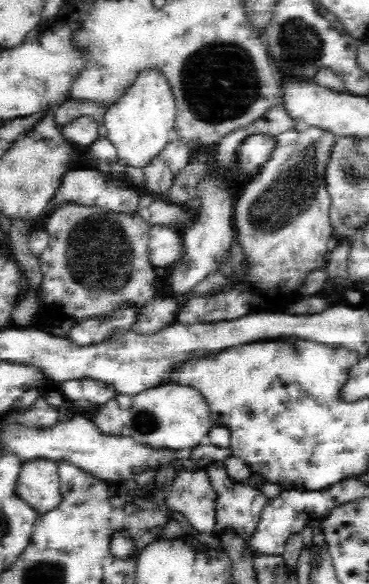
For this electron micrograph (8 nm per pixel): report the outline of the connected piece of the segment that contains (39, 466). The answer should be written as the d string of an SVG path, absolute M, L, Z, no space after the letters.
M43 458L21 462L16 494L39 514L59 505L58 464Z

